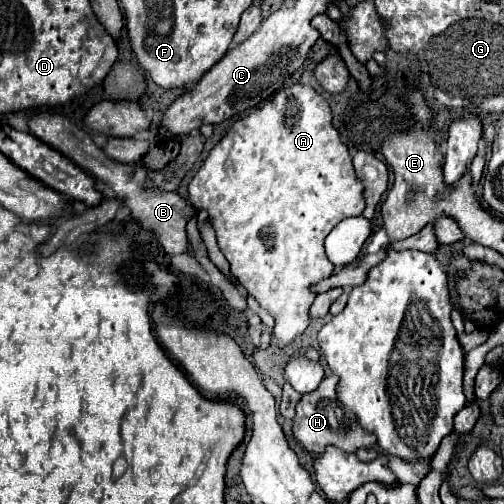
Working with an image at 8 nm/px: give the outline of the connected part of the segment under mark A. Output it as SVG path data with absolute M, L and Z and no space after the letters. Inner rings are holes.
M295 84L295 86L279 90L271 102L265 102L261 108L257 108L255 112L251 112L247 118L237 120L229 128L229 132L219 140L219 144L209 152L207 160L203 162L203 166L193 176L191 186L189 186L189 200L191 200L191 204L197 210L207 210L209 222L211 222L215 234L217 234L217 244L219 244L223 256L227 258L227 262L231 264L231 274L239 280L239 284L251 296L255 296L259 300L259 304L263 308L267 308L275 316L273 338L277 340L279 348L285 346L285 344L289 344L293 338L297 338L307 328L307 324L309 324L309 308L311 308L311 304L315 300L315 294L309 290L309 286L315 284L315 282L319 282L319 280L323 280L323 278L327 278L327 276L331 276L331 272L333 272L333 264L327 260L325 248L323 248L325 236L343 218L359 216L363 212L363 208L365 208L363 190L365 190L363 182L355 176L355 170L353 170L353 164L351 164L351 156L349 156L349 148L341 142L339 132L331 126L331 110L329 110L327 100L321 94L317 94L311 86L301 86L301 84Z

